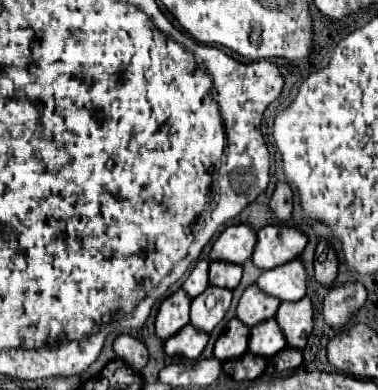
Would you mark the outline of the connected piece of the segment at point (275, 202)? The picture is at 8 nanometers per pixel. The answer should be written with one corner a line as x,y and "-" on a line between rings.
279,182
275,192
273,192
273,198
271,198
271,212
283,222
291,216
291,210
293,210
293,190
287,182

